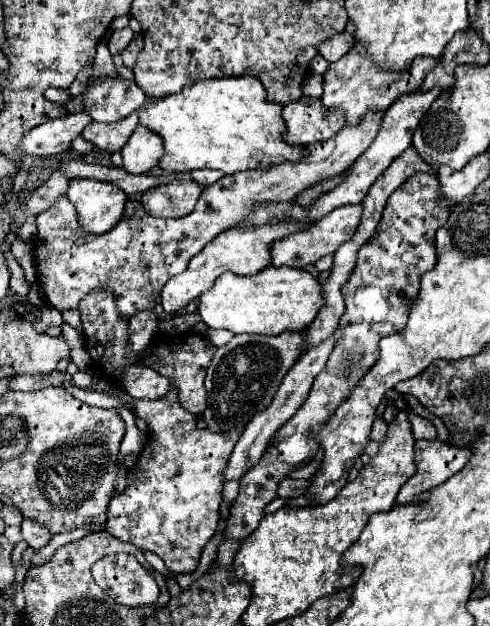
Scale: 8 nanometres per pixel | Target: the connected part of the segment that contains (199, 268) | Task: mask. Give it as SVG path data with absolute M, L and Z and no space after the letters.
M286 220L279 223L266 223L263 226L242 227L242 225L238 225L238 227L230 227L228 231L222 231L198 255L194 255L190 259L190 265L184 273L170 277L168 283L164 285L164 289L160 293L164 319L170 319L170 317L182 313L190 301L194 301L196 297L206 293L210 287L214 287L214 281L226 271L230 271L234 275L256 275L256 273L260 273L262 269L266 269L270 265L270 247L276 239L282 239L282 237L296 233L296 231L304 231L312 224L311 222L301 223L300 221Z

